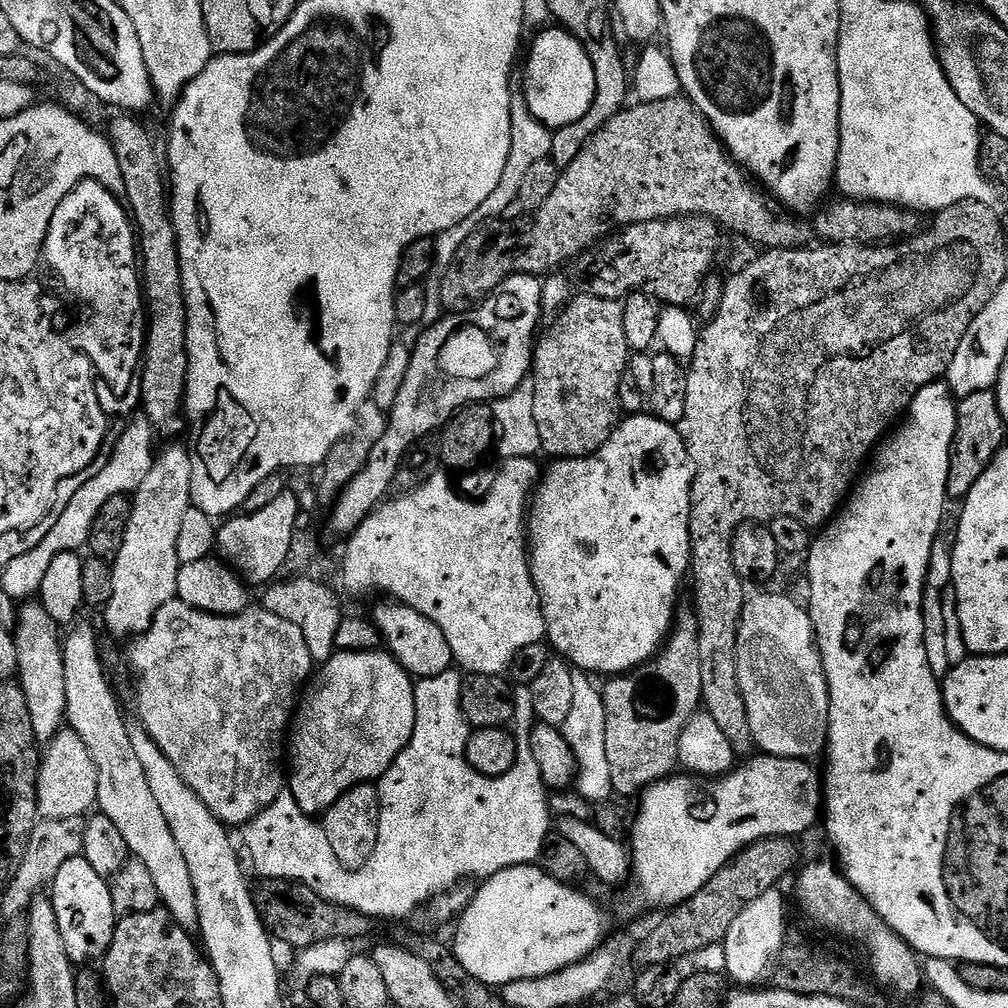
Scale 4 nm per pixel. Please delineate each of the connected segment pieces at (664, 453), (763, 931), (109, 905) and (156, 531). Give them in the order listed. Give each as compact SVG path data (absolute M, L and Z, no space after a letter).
M632 414L617 423L608 441L594 454L579 456L573 460L556 458L551 463L549 468L543 469L540 483L535 485L534 495L530 500L530 511L526 516L526 535L530 545L532 577L534 586L540 595L540 609L544 615L547 643L561 657L567 658L573 669L585 674L601 672L604 678L611 678L631 672L633 668L649 663L659 653L664 641L668 639L674 623L674 613L678 608L676 591L683 586L684 576L686 580L692 566L690 518L692 517L692 473L694 469L688 447L677 425L659 420L654 414Z
M774 887L766 890L766 894L762 894L762 898L754 898L754 902L750 902L750 906L746 906L746 910L742 910L742 914L738 914L738 918L734 918L734 926L730 926L730 930L723 938L722 943L726 956L725 973L727 978L737 980L740 983L737 985L759 985L761 983L759 980L767 974L768 967L771 964L773 967L774 961L786 947L786 941L784 941L784 896L780 891L779 887Z
M83 855L70 858L50 885L50 899L54 914L58 914L58 930L62 930L62 942L66 942L66 954L73 965L84 966L87 960L103 961L112 945L118 919L112 901L109 881L90 866Z
M180 444L159 449L154 466L150 466L150 474L146 474L131 500L122 550L118 550L118 558L111 561L114 594L102 612L109 630L127 638L145 632L158 610L162 610L166 602L177 599L181 566L178 536L186 510L193 507L191 451Z

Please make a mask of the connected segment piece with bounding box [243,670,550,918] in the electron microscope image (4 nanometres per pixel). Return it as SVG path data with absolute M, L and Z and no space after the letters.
M449 670L438 674L434 678L417 679L414 687L416 690L416 725L414 726L414 734L410 738L408 745L402 750L402 754L398 754L398 758L392 763L390 773L390 781L392 780L392 821L389 824L388 821L381 823L380 841L370 858L370 862L366 862L366 866L362 866L358 870L347 868L338 858L338 854L334 854L334 846L330 846L323 823L317 822L313 817L304 813L302 806L298 806L298 802L294 802L291 791L285 790L280 792L278 798L274 798L274 802L270 802L270 806L260 812L243 829L244 844L248 847L248 852L252 855L252 860L256 863L257 870L264 875L264 878L268 880L296 880L300 884L310 886L310 890L314 890L319 896L326 898L330 902L341 904L344 908L353 908L354 911L362 912L365 916L379 918L379 916L408 916L411 912L418 911L424 903L427 905L429 902L443 896L445 892L451 892L461 882L471 881L473 879L471 876L487 878L519 864L536 864L541 859L544 846L550 839L550 831L548 832L548 796L550 796L550 792L544 786L544 779L538 770L538 762L534 762L534 750L530 750L530 742L526 738L532 733L533 725L529 723L521 726L519 735L524 737L524 739L519 741L518 755L510 771L505 776L483 776L468 765L468 759L464 756L470 735L470 725L464 719L460 710L462 676L459 676L456 670Z

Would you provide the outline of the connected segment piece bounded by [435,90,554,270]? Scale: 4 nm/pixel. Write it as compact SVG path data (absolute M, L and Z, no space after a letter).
M522 90L513 91L510 102L510 158L506 158L506 170L502 170L502 182L498 190L494 190L494 194L490 194L490 198L486 198L486 202L482 202L482 206L478 206L478 210L470 214L470 218L458 222L458 226L450 226L450 230L441 232L435 237L437 269L450 267L458 250L466 242L466 238L470 238L470 234L492 222L488 220L498 219L511 204L515 205L519 201L522 182L526 178L526 173L534 167L534 162L542 162L551 157L553 135L553 129L547 128L545 124L538 122L538 118L534 118L534 114L530 114L526 94Z

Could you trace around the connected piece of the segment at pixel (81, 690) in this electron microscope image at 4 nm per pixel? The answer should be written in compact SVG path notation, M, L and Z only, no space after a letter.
M88 624L75 628L70 630L73 631L69 637L65 637L62 646L66 670L66 724L76 731L82 742L86 742L90 758L98 770L96 802L99 811L110 818L114 826L118 826L122 838L128 843L129 853L142 861L150 874L154 874L163 907L172 919L185 926L195 925L196 895L192 875L166 822L166 814L158 810L158 802L150 790L150 782L146 782L146 770L142 770L142 762L138 762L134 746L130 746L130 724L124 721L120 704L112 693L112 684L104 673L96 632Z

